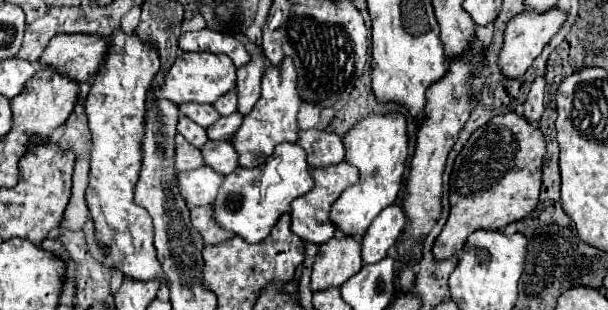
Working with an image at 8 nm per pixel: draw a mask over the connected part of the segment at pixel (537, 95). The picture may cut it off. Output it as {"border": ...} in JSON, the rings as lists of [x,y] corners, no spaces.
{"border":[[[538,76],[532,82],[530,94],[524,102],[524,118],[532,124],[538,124],[538,120],[544,112],[544,90],[546,90],[546,80],[544,80],[544,76]]]}

